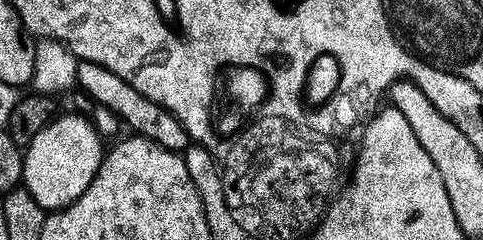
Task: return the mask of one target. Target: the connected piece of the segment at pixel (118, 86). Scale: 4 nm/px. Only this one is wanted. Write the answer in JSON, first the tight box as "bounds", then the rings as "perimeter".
{"bounds":[78,61,189,151],"perimeter":[[[79,61],[78,87],[88,93],[98,105],[109,107],[125,124],[129,124],[134,133],[150,138],[151,141],[165,146],[171,151],[184,151],[189,144],[189,137],[183,125],[170,111],[145,98],[133,85],[125,82],[119,75],[113,74],[103,64]]]}

